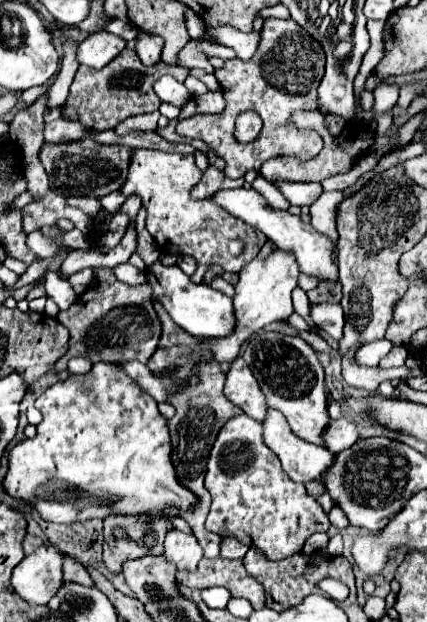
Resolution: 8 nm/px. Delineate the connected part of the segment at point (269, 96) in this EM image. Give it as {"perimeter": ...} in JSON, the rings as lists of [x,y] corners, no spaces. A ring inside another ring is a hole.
{"perimeter":[[[266,19],[262,25],[262,31],[260,31],[260,43],[258,43],[254,57],[248,61],[243,61],[238,57],[228,59],[228,61],[224,61],[224,67],[214,71],[214,75],[222,87],[224,99],[226,99],[226,109],[216,115],[198,114],[188,117],[178,123],[176,131],[182,137],[204,141],[210,147],[210,151],[214,151],[220,159],[226,161],[224,173],[230,179],[244,177],[244,173],[250,169],[260,169],[262,163],[266,163],[272,157],[290,155],[296,159],[312,159],[322,149],[322,137],[314,131],[296,129],[290,121],[290,115],[296,109],[316,109],[316,89],[318,89],[318,83],[322,81],[322,75],[324,75],[324,63],[326,63],[326,59],[324,59],[322,45],[306,29],[302,29],[294,19]],[[244,111],[256,111],[264,121],[260,135],[250,143],[238,143],[238,139],[234,137],[236,117]]]}

